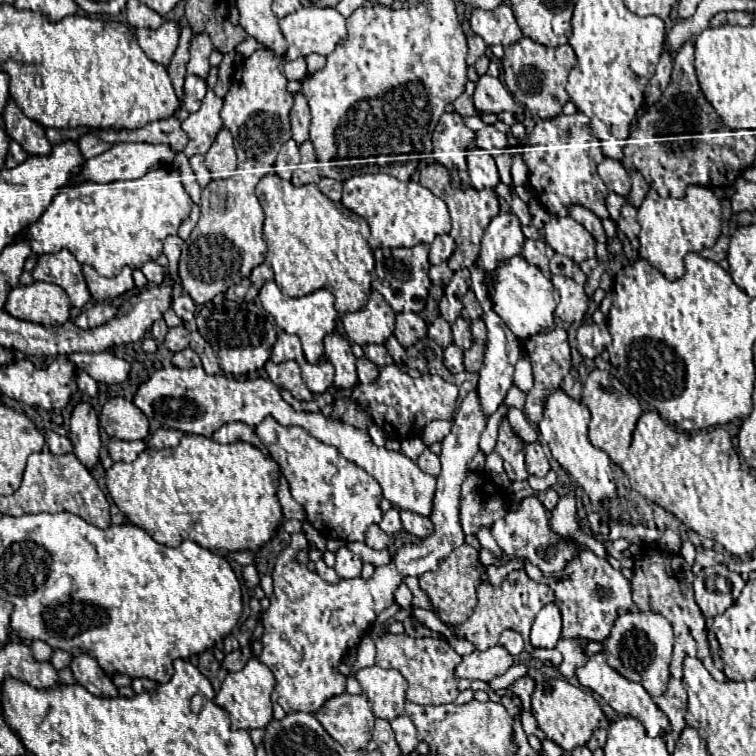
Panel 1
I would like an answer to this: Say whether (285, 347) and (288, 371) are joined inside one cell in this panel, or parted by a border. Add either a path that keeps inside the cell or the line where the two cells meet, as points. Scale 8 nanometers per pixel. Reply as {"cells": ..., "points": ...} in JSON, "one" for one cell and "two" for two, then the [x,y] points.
{"cells":"two","points":[[270,360],[276,364],[283,363],[284,361],[294,360],[297,361],[299,364]]}

